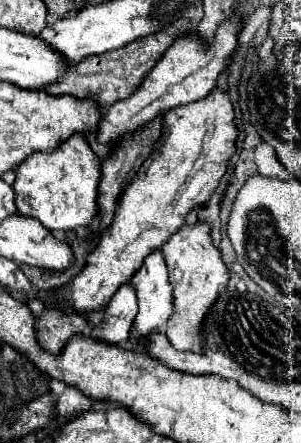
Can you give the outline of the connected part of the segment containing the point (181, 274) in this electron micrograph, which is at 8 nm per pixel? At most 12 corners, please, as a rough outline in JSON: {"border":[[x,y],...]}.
{"border":[[205,221],[163,247],[175,313],[165,335],[199,351],[199,325],[229,271]]}

